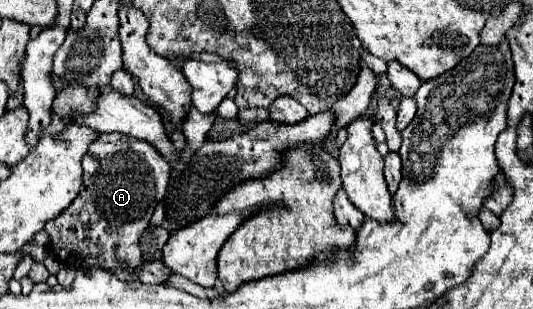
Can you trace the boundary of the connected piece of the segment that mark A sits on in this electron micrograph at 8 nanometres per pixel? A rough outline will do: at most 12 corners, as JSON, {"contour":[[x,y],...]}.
{"contour":[[99,134],[83,190],[45,224],[57,260],[137,282],[171,166]]}

